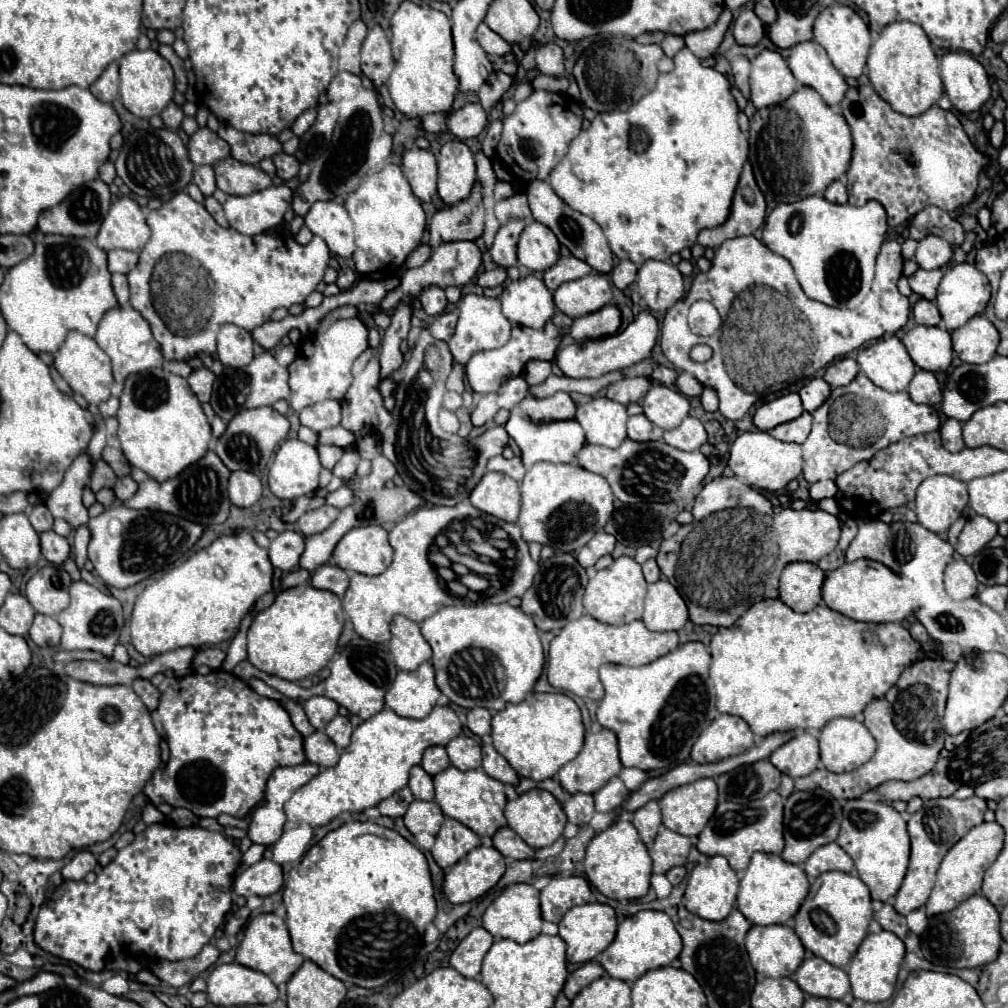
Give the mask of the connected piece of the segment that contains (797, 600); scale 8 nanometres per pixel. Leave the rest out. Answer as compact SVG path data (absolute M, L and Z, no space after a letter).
M814 563L786 565L780 577L780 599L796 613L812 611L820 601L824 573Z

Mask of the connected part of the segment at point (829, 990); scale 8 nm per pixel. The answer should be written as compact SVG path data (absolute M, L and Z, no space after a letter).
M808 957L796 971L798 987L814 997L822 999L842 999L850 991L850 981L846 971L826 963L820 957Z

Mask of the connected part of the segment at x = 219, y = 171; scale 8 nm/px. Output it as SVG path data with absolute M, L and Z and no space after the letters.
M232 157L222 159L216 167L216 187L226 195L248 195L260 189L268 189L272 179L254 165L240 165Z

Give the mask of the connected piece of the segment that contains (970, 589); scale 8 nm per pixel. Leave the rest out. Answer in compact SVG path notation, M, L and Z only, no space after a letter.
M954 559L946 565L944 585L952 599L968 599L978 591L978 581L972 567L964 559Z

